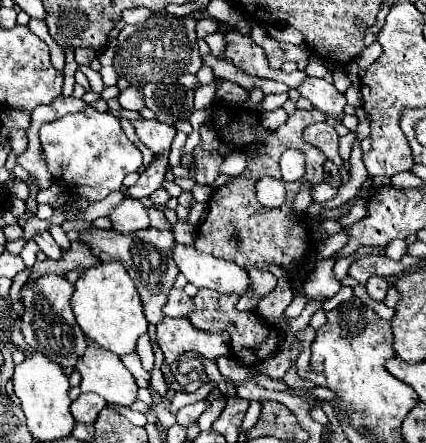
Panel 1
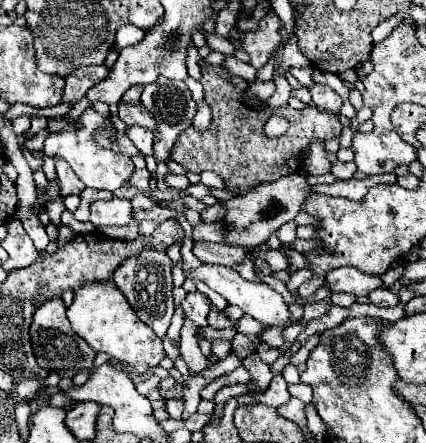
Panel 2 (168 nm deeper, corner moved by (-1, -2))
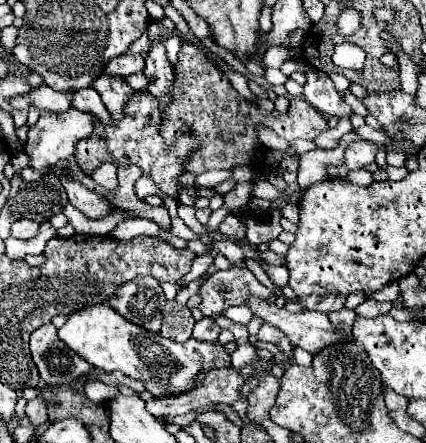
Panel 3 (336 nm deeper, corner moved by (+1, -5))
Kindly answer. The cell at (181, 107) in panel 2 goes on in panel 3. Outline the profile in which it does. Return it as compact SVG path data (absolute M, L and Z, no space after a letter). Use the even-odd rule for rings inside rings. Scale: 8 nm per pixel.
M154 39L154 41L152 41L150 51L148 51L148 55L146 55L146 69L144 69L144 73L146 73L148 77L154 77L154 81L150 83L148 91L158 97L160 109L164 111L164 107L166 107L166 103L168 103L168 97L164 95L164 91L166 91L166 89L172 89L174 75L172 75L172 63L168 61L166 47L164 47L162 39Z

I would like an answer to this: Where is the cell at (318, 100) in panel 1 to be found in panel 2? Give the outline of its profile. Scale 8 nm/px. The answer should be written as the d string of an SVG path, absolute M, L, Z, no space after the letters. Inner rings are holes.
M312 84L308 90L312 94L312 102L314 102L316 108L326 110L330 114L338 114L340 112L342 100L340 100L340 96L332 88L328 88L324 84Z

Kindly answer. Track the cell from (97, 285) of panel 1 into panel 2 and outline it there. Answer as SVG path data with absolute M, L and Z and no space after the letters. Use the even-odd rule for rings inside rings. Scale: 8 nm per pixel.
M108 280L106 284L82 284L82 288L74 292L74 302L68 306L66 316L72 324L72 330L80 338L84 338L96 352L106 352L116 360L124 360L132 364L140 374L144 374L148 368L158 366L164 358L162 340L150 328L146 328L142 320L138 320L126 296L122 296L122 292L114 288L112 280Z

